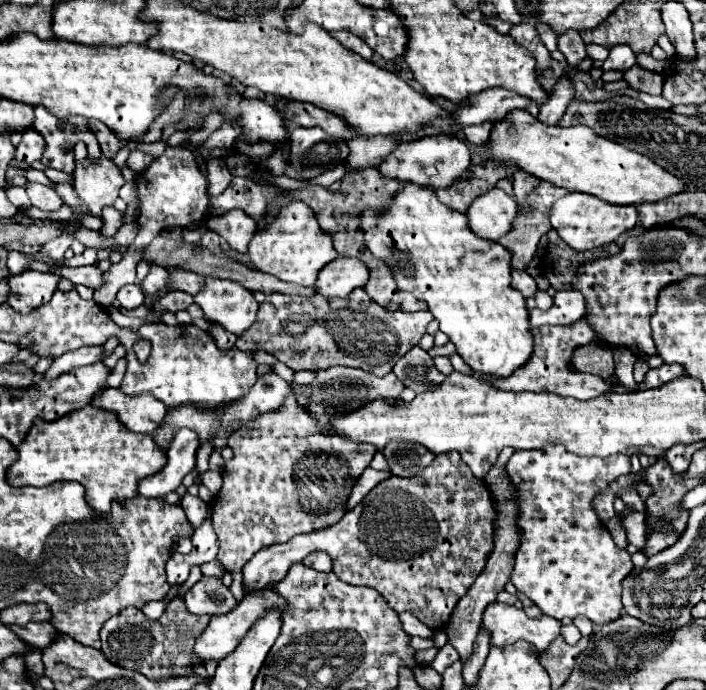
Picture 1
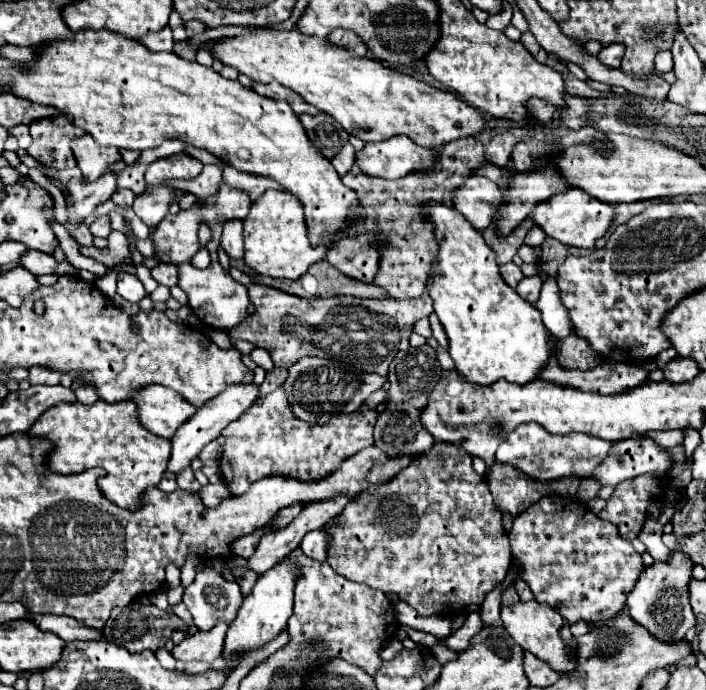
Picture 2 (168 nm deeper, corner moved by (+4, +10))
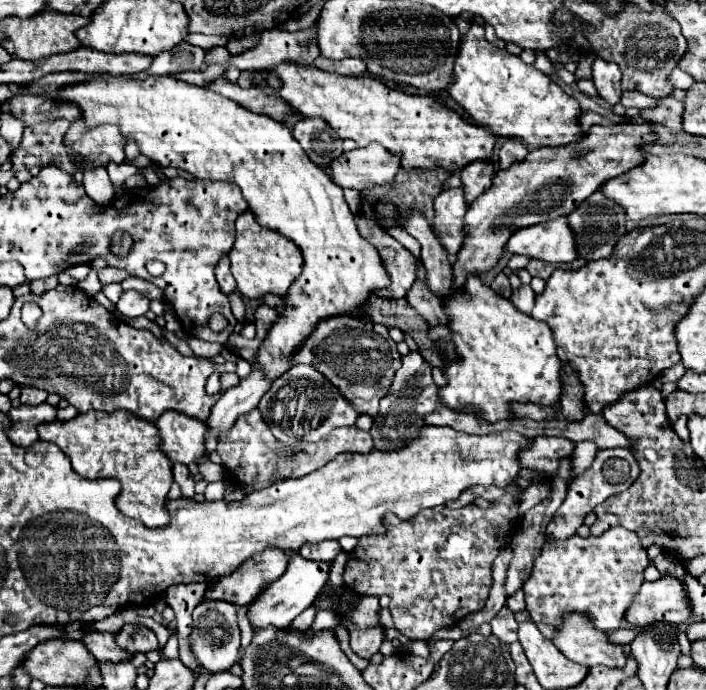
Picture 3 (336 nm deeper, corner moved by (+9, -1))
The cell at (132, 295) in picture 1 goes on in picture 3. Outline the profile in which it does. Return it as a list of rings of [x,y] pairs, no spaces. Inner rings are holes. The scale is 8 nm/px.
[[[123,291],[117,303],[117,311],[121,311],[123,315],[129,317],[139,317],[145,315],[149,309],[149,299],[145,299],[145,295],[137,293],[137,291]]]

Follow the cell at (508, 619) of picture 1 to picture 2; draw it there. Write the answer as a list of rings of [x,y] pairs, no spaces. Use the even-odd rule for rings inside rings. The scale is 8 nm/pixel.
[[[532,600],[532,602],[516,602],[514,606],[502,606],[502,622],[504,622],[506,632],[524,650],[532,652],[534,656],[538,656],[540,660],[550,664],[552,670],[556,670],[560,674],[566,674],[566,672],[572,672],[576,668],[576,662],[578,662],[576,648],[560,638],[560,628],[564,626],[564,620],[550,606],[540,604],[536,600]]]

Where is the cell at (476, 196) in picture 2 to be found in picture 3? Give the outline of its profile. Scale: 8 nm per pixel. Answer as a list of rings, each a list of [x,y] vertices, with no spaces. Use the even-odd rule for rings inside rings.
[[[445,189],[435,199],[435,211],[437,211],[437,233],[439,241],[447,249],[449,255],[457,255],[463,247],[463,241],[467,237],[465,233],[465,213],[467,213],[467,201],[463,189]]]

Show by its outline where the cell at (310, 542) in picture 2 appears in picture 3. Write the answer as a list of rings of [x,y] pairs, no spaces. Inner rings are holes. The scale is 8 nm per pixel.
[[[321,541],[321,543],[307,543],[299,549],[299,555],[311,561],[333,561],[341,553],[341,545],[337,541]]]

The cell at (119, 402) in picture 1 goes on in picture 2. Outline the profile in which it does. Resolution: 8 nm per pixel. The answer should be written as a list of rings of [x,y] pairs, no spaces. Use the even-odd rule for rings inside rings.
[[[158,384],[140,390],[134,396],[134,402],[144,428],[168,440],[196,412],[190,402],[178,396],[178,392],[170,392],[170,388],[162,388]]]

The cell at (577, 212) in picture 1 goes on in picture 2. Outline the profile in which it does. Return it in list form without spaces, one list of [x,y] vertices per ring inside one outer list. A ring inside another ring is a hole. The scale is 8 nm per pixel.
[[[570,188],[568,192],[560,192],[548,202],[538,204],[530,218],[536,226],[540,226],[546,232],[546,236],[560,240],[566,246],[592,248],[594,242],[602,238],[610,228],[612,216],[614,216],[614,208],[610,204],[602,204],[592,196],[586,196],[586,192],[582,192],[580,188]]]

